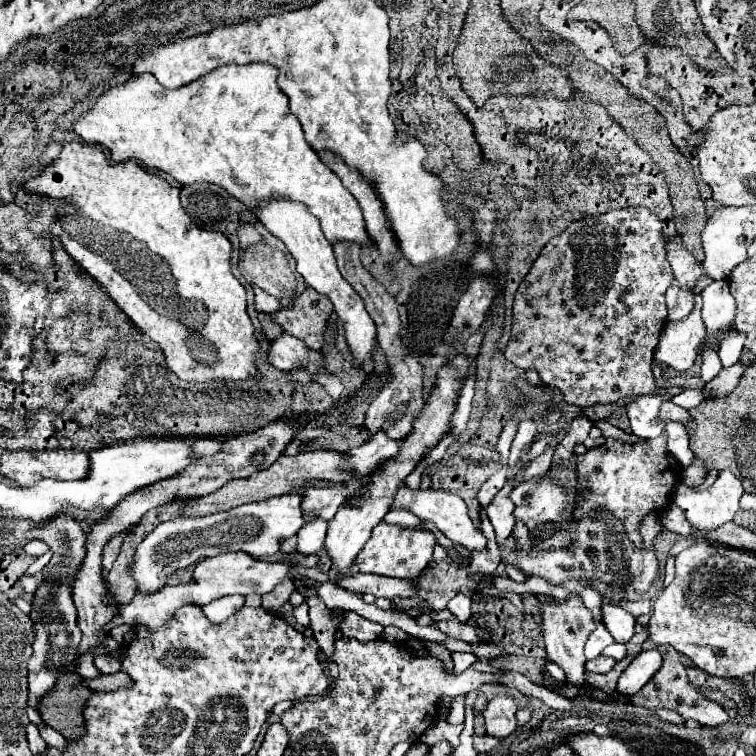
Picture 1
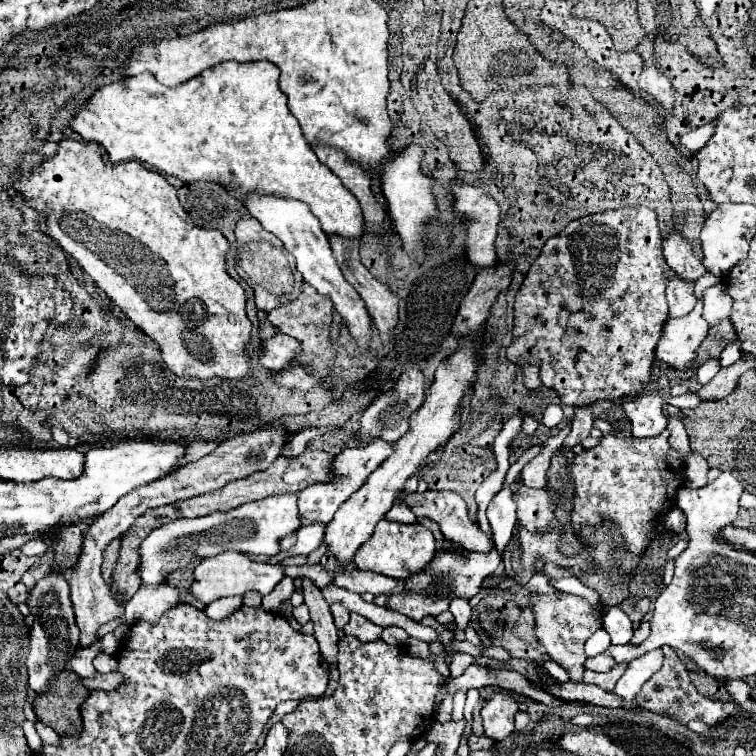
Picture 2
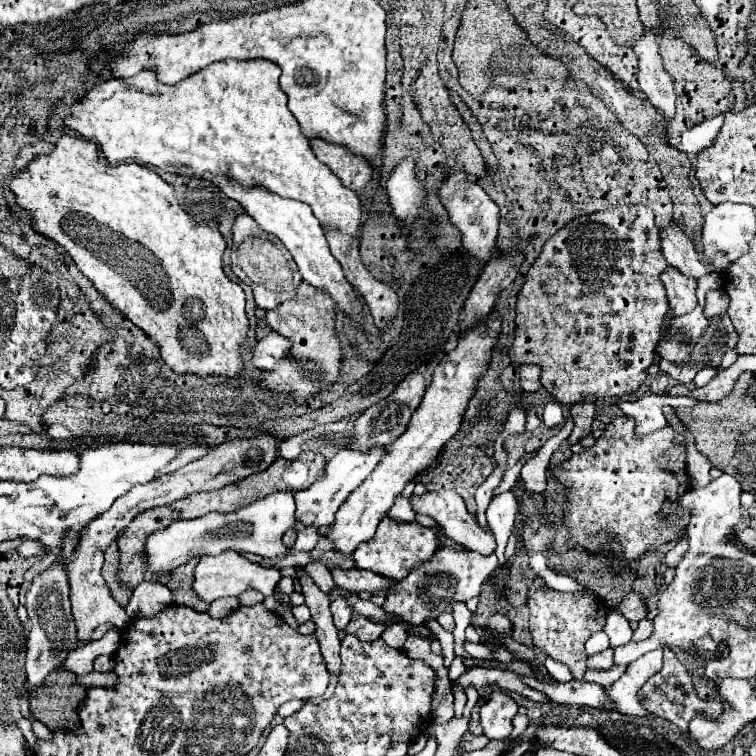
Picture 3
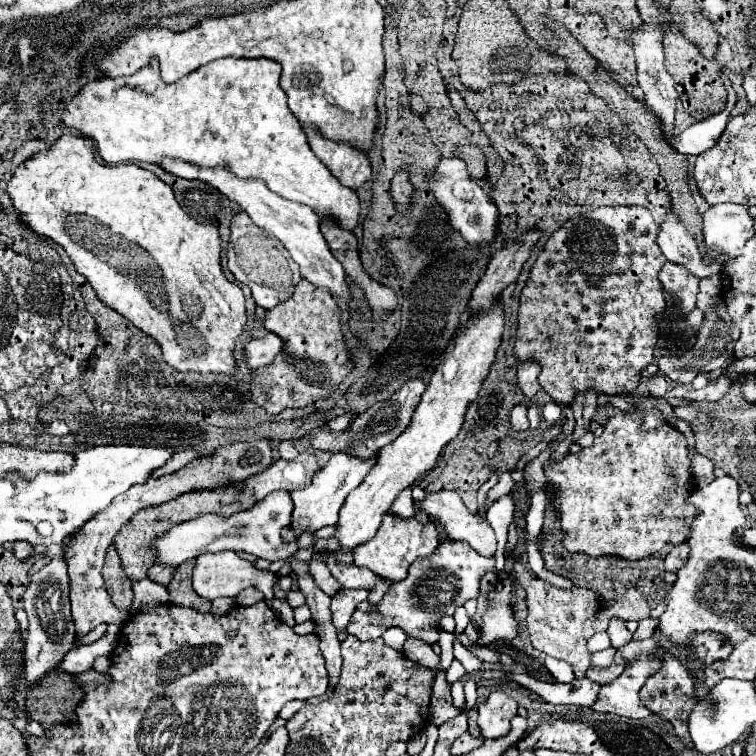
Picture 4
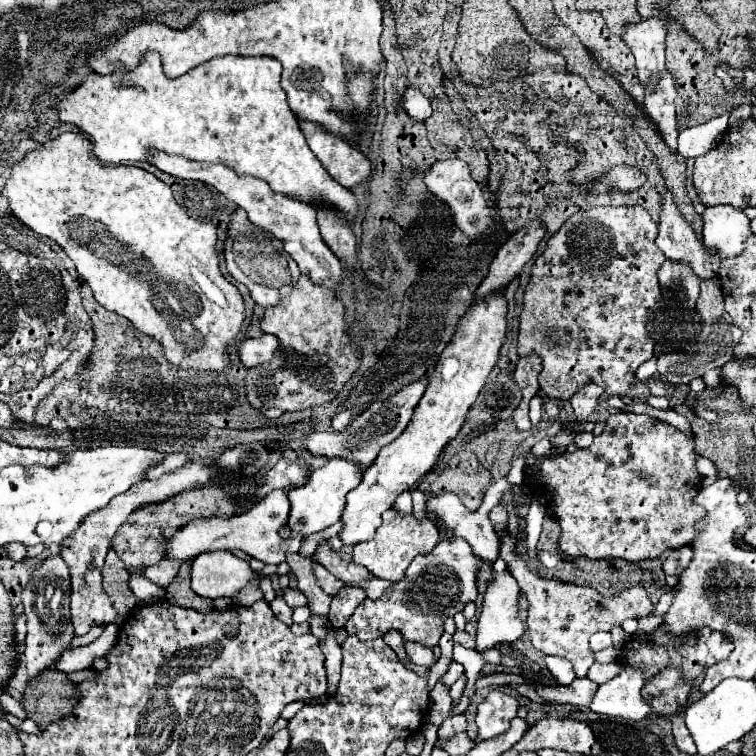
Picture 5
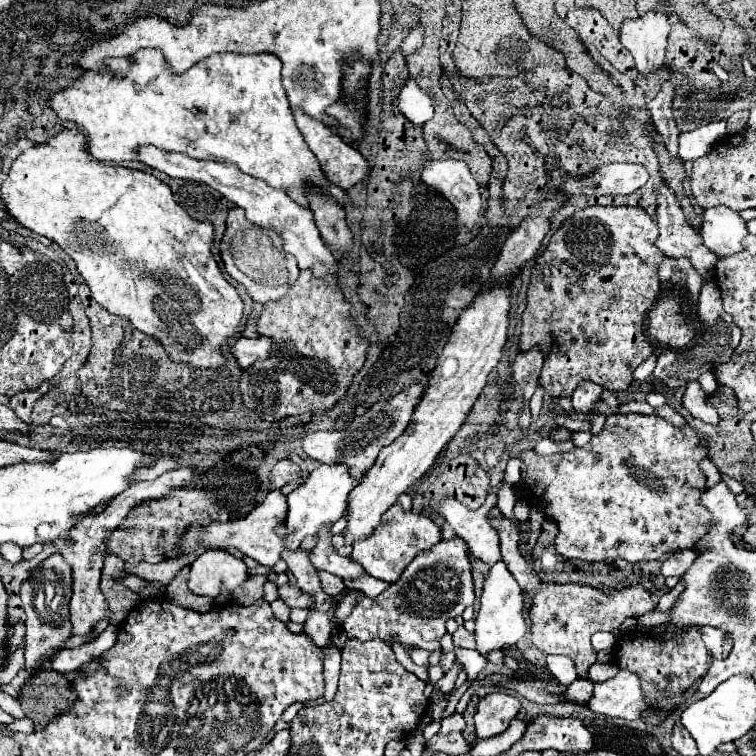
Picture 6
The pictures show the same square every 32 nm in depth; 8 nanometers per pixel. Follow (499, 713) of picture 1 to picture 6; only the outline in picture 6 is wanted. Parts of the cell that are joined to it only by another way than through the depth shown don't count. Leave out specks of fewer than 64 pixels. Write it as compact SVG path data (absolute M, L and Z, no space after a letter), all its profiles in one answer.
M492 692L484 696L478 702L478 712L474 716L478 738L484 740L502 734L510 726L510 720L516 718L518 710L520 710L520 700L512 694Z

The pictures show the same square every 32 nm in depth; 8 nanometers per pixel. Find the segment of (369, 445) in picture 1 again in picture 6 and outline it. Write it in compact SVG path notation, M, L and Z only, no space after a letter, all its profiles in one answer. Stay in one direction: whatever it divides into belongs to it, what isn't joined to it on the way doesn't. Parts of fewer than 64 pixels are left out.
M322 464L316 470L312 470L308 480L304 480L304 484L300 484L296 490L288 494L290 510L288 510L288 520L286 520L286 530L288 530L288 536L284 538L286 544L294 546L292 550L298 550L300 542L306 536L318 534L322 526L338 522L344 516L346 498L354 486L356 486L356 480L350 474L348 464Z

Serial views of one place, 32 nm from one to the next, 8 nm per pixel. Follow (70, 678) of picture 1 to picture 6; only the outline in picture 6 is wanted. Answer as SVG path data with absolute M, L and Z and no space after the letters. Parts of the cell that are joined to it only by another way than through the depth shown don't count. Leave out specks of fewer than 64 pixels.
M56 670L36 672L20 692L22 710L36 724L36 730L44 730L50 720L68 712L74 702L76 692L70 680Z

